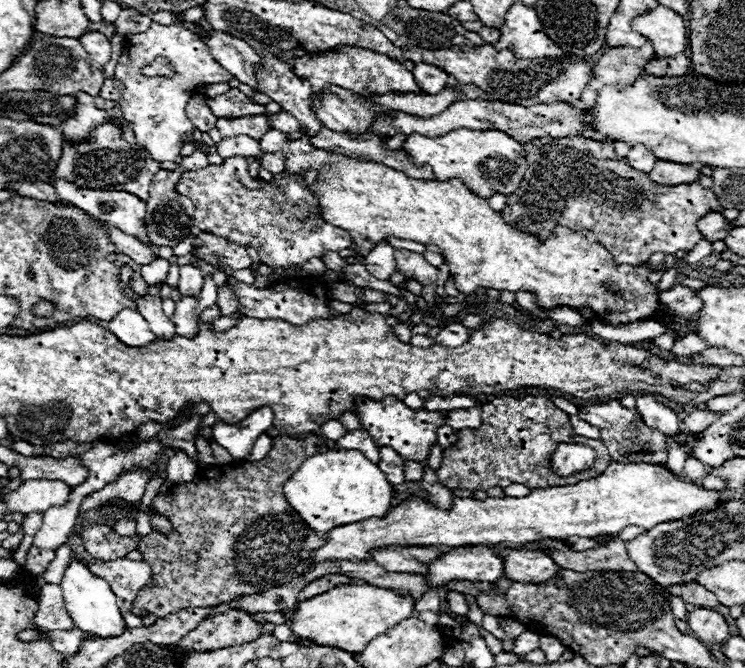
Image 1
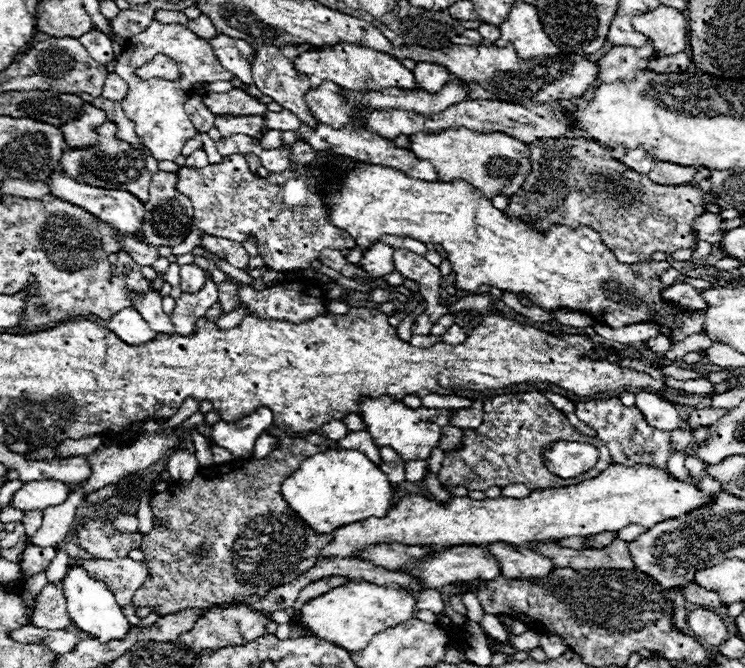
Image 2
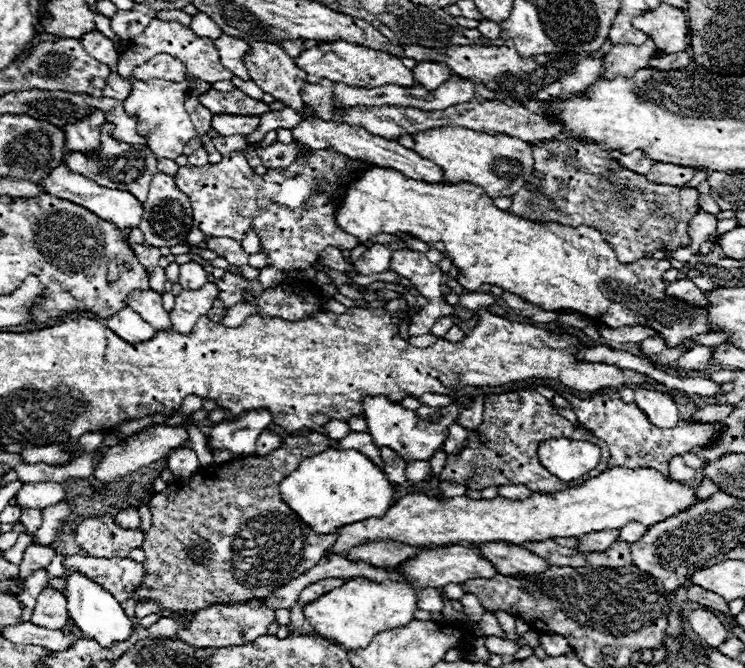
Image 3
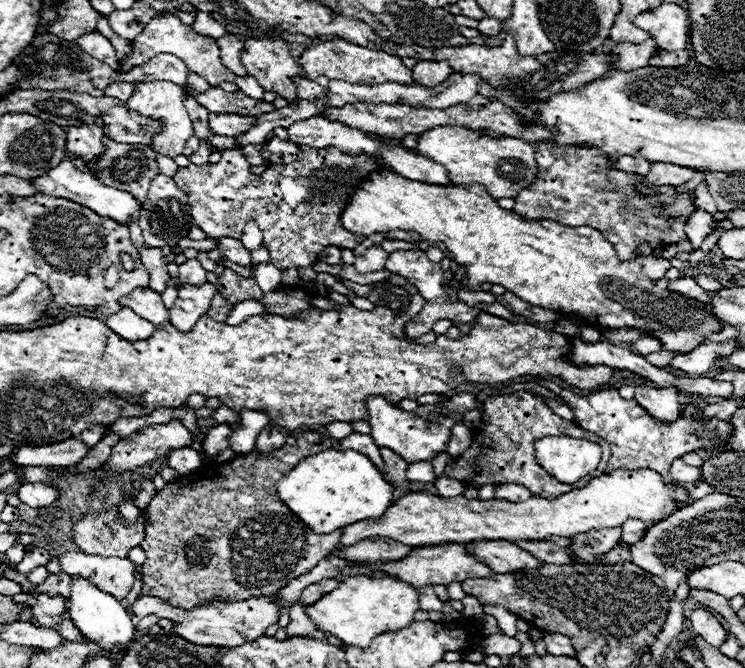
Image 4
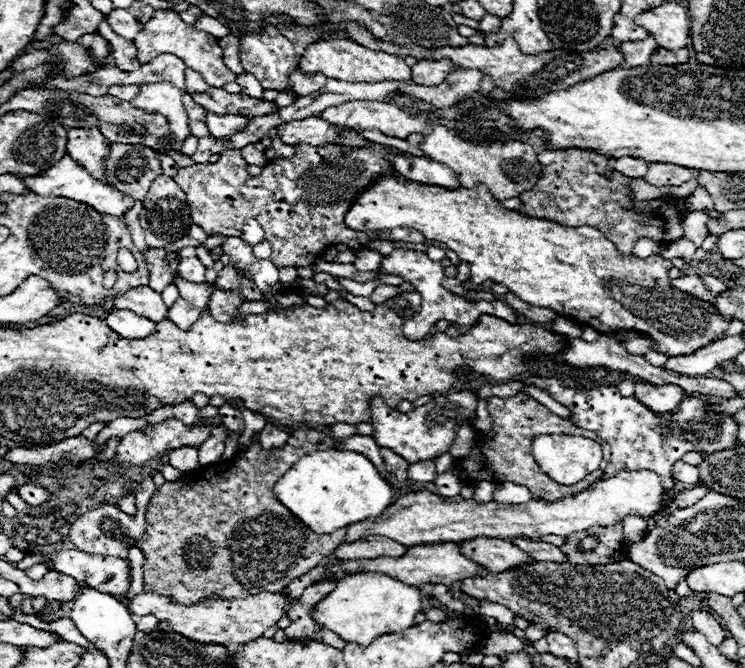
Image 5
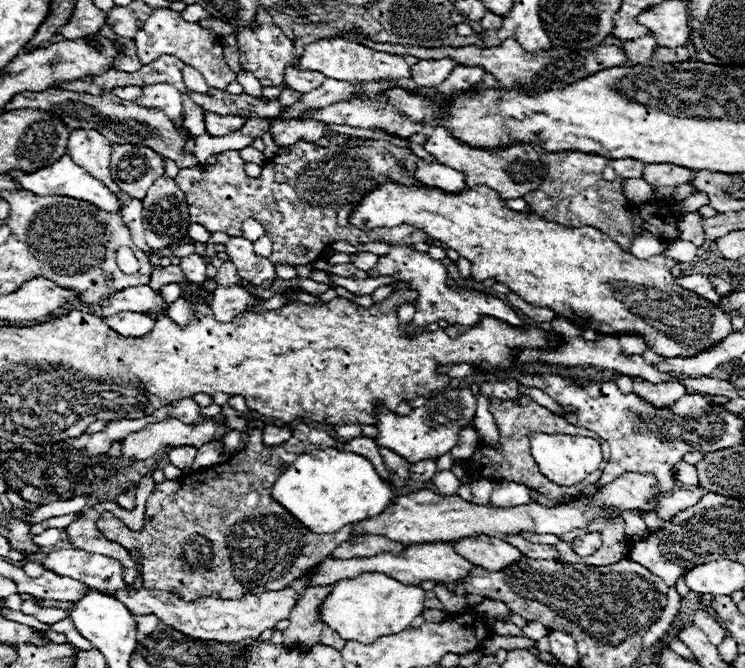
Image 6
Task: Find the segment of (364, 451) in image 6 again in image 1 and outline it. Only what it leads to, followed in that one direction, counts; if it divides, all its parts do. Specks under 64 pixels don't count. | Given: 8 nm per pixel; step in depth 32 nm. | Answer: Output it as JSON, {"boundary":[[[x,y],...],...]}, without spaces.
{"boundary":[[[350,430],[346,432],[346,436],[342,436],[338,442],[339,449],[360,450],[366,458],[374,460],[374,464],[380,462],[380,454],[378,454],[378,446],[374,444],[372,436],[366,430]]]}

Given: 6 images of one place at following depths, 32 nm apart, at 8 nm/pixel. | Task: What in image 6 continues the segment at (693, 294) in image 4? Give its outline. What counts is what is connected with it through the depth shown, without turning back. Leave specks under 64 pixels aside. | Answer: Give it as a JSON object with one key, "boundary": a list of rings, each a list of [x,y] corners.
{"boundary":[[[692,274],[692,276],[680,276],[676,280],[678,284],[682,284],[682,288],[690,288],[690,292],[698,292],[698,296],[706,296],[706,300],[718,304],[720,302],[720,294],[716,292],[716,288],[712,286],[712,282],[708,280],[708,276],[704,274]]]}

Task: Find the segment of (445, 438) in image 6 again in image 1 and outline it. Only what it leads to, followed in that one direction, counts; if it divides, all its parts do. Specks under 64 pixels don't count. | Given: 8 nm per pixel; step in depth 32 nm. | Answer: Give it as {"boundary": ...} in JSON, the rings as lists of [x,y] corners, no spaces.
{"boundary":[[[390,396],[382,400],[370,400],[362,398],[358,400],[356,416],[362,422],[362,428],[374,436],[374,442],[378,446],[390,446],[394,448],[404,460],[414,460],[414,462],[424,462],[430,456],[430,448],[438,440],[438,428],[446,424],[446,410],[410,410],[404,402],[394,400]]]}

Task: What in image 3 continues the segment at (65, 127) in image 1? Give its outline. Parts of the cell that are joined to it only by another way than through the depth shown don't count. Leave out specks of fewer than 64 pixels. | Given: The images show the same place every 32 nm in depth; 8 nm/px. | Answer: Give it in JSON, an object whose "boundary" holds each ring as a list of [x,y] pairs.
{"boundary":[[[94,112],[88,120],[80,120],[78,124],[68,124],[62,128],[66,132],[66,148],[70,152],[90,154],[100,150],[100,126],[104,124],[102,112]]]}

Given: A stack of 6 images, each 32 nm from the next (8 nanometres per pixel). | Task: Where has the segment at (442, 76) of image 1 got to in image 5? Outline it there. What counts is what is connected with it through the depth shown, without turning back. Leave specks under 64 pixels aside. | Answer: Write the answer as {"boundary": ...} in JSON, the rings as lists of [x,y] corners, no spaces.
{"boundary":[[[420,60],[412,66],[412,82],[420,86],[438,86],[454,70],[450,60]]]}

